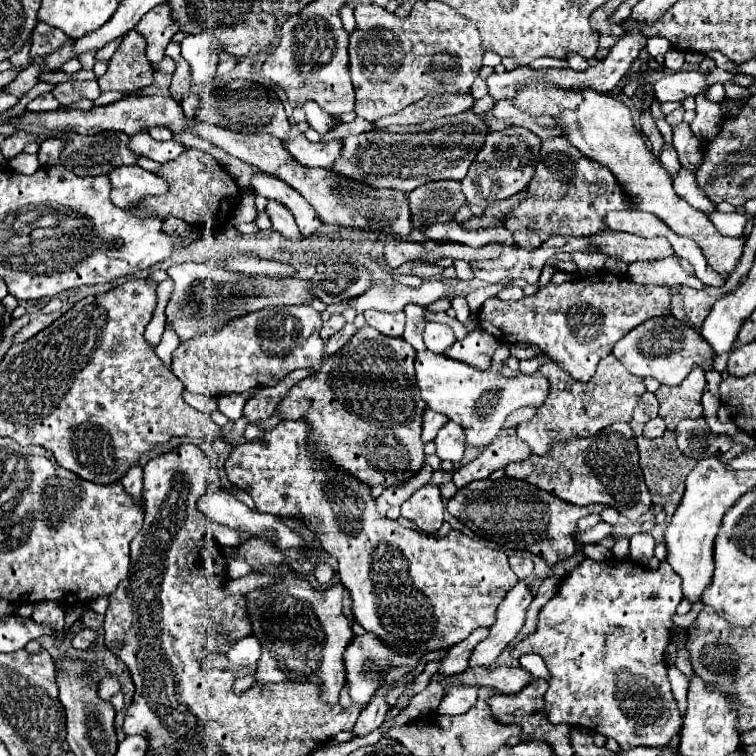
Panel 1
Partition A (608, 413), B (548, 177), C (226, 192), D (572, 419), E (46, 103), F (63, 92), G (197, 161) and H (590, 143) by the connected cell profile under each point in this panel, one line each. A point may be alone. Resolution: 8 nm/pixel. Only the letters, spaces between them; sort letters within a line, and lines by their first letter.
A D
B
C G
E
F
H

